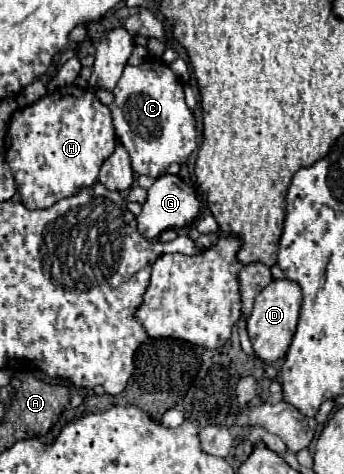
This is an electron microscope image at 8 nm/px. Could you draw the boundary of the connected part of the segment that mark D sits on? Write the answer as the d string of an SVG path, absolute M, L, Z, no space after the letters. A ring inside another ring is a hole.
M274 279L268 287L264 287L260 291L260 295L254 301L254 311L248 317L248 335L250 335L252 347L254 347L254 353L258 359L262 359L266 363L274 363L286 355L292 335L298 325L300 303L302 303L300 287L288 279L282 279L282 281Z

